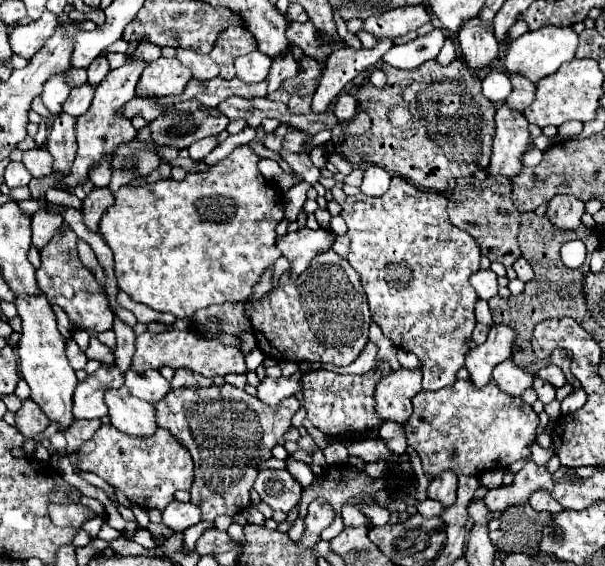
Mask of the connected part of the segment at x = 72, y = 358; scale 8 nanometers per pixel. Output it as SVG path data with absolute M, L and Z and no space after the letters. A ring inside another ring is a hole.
M74 339L66 341L66 355L68 355L68 361L70 361L70 365L72 365L74 369L84 369L84 365L88 363L86 355L78 349L78 345L76 345Z

